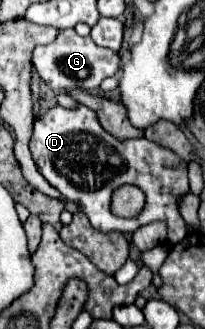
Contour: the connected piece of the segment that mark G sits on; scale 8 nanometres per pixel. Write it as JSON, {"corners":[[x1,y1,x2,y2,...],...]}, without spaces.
{"corners":[[62,29,54,43,44,47,38,45,34,49,32,63,40,73,40,77,44,79,44,83,50,85,52,89,66,91,66,89,78,87,80,91,86,91,86,93,96,91,106,77,112,77,120,69,120,59,116,51,98,47,90,37,80,37,74,29]]}

